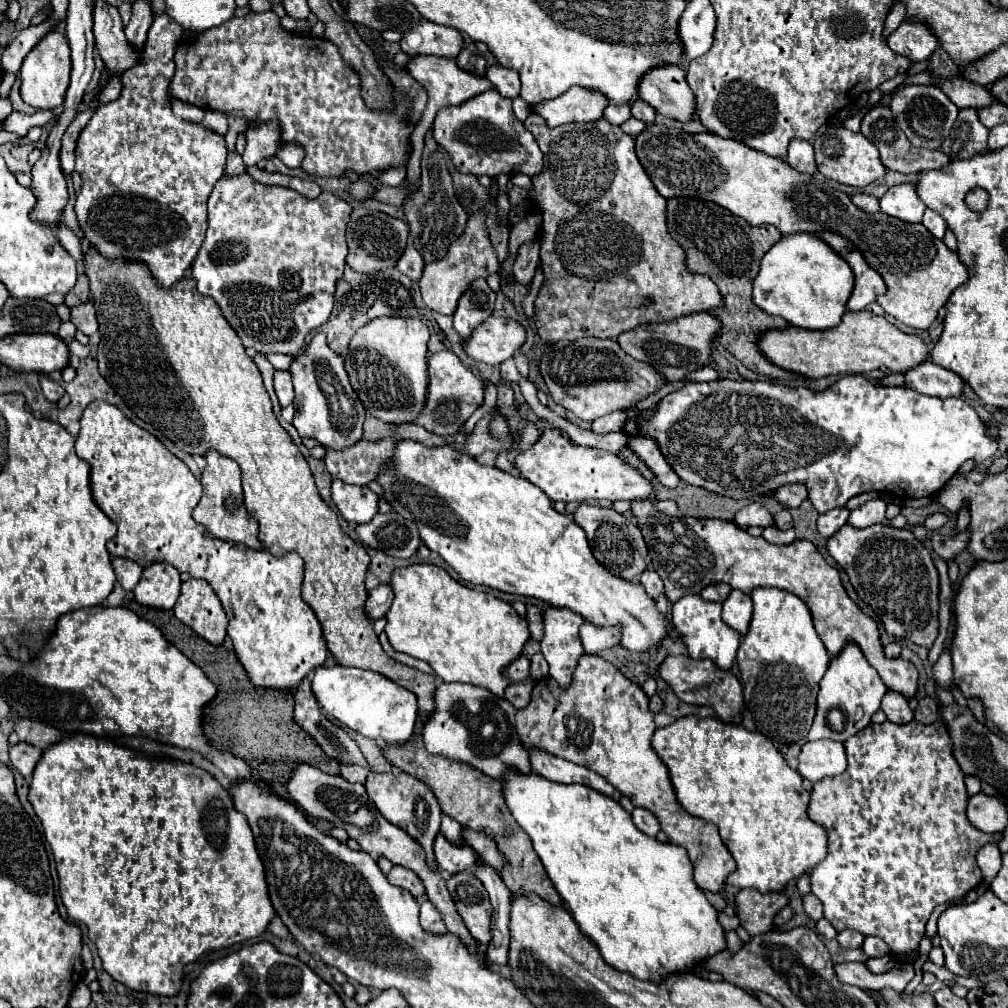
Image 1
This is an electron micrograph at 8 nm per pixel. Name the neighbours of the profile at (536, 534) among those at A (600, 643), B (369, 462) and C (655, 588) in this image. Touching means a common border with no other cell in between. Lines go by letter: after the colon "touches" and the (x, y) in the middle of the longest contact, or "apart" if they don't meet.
A: touches (607, 626)
B: touches (386, 460)
C: touches (644, 590)

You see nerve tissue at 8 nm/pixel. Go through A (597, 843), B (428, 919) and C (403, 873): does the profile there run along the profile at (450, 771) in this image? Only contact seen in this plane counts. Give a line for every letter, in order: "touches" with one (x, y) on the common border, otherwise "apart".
A: touches (530, 842)
B: apart
C: apart

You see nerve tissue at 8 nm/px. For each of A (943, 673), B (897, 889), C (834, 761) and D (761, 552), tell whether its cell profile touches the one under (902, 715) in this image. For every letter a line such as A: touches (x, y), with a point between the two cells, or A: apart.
A: apart
B: touches (899, 723)
C: apart
D: touches (899, 692)

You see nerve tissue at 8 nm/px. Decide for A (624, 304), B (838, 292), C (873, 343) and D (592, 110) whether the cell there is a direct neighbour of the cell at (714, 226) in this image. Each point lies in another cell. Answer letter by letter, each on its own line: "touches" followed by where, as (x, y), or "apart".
A: touches (685, 260)
B: touches (752, 287)
C: touches (769, 358)
D: apart

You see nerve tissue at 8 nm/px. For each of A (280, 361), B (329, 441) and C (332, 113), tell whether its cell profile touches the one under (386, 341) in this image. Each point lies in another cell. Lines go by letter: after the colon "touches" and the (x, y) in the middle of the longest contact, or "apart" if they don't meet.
A: apart
B: touches (353, 388)
C: apart

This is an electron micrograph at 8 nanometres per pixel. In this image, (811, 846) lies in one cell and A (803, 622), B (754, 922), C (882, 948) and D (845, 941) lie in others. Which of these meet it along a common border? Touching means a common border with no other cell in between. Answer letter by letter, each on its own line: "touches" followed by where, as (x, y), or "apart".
A: touches (768, 738)
B: touches (758, 890)
C: apart
D: apart

